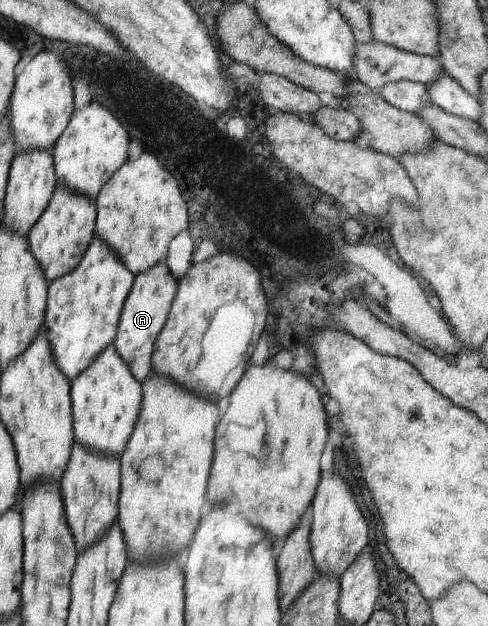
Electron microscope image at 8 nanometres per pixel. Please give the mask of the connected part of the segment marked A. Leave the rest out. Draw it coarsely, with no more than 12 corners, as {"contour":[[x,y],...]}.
{"contour":[[168,263],[136,280],[115,349],[144,384],[178,294]]}

